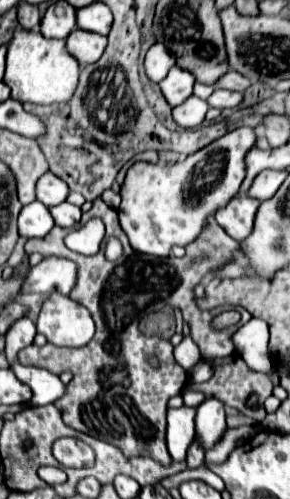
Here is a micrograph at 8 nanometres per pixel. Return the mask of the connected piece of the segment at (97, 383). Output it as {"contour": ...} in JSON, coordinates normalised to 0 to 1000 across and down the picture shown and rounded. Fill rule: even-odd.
{"contour":[[[352,399],[324,403],[324,415],[303,427],[290,427],[283,447],[310,443],[317,435],[352,439],[366,451],[366,475],[331,511],[297,515],[228,499],[221,475],[234,471],[234,463],[214,455],[186,455],[172,471],[145,479],[97,479],[90,507],[97,511],[138,507],[145,515],[200,511],[269,531],[269,555],[241,595],[276,611],[290,611],[324,631],[324,647],[331,647],[324,679],[276,699],[193,695],[172,687],[159,687],[152,695],[103,691],[83,703],[69,703],[62,723],[76,731],[131,731],[172,739],[179,747],[214,747],[214,743],[255,747],[255,760],[234,768],[228,800],[186,808],[214,824],[214,836],[228,840],[234,856],[421,896],[421,904],[434,904],[434,916],[517,912],[524,920],[545,920],[545,928],[586,932],[593,920],[572,900],[579,800],[621,792],[621,784],[641,776],[648,747],[600,723],[586,683],[559,675],[490,671],[476,647],[503,627],[552,623],[566,611],[586,611],[624,619],[631,637],[659,637],[659,651],[669,643],[710,639],[724,643],[717,647],[724,663],[741,663],[728,653],[731,639],[772,621],[810,619],[831,631],[810,657],[817,663],[866,639],[862,627],[834,615],[803,613],[759,613],[724,623],[690,621],[676,611],[669,575],[697,563],[703,551],[814,519],[834,491],[807,483],[759,453],[752,459],[717,459],[707,453],[690,471],[638,493],[641,507],[628,519],[614,515],[552,519],[552,515],[469,507],[441,491],[400,419],[372,415]],[[372,475],[407,475],[428,495],[428,511],[400,527],[372,527],[359,519],[359,487]],[[517,707],[552,715],[552,739],[524,739],[510,731],[503,715]]]}

